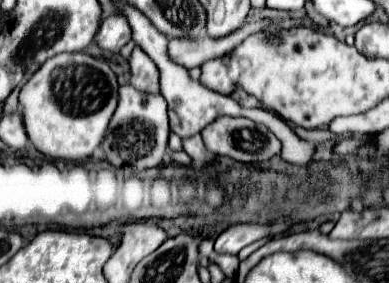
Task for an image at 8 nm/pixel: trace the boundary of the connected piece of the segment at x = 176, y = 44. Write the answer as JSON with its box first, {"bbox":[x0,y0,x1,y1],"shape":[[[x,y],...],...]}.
{"bbox":[167,19,271,69],"shape":[[[263,19],[263,21],[255,21],[255,23],[245,23],[243,31],[237,31],[235,35],[223,37],[223,39],[211,39],[211,37],[203,37],[199,39],[199,43],[191,43],[191,39],[171,39],[167,45],[167,55],[171,57],[173,63],[191,69],[191,67],[199,67],[201,63],[227,55],[229,51],[233,51],[245,37],[263,31],[271,21]]]}

